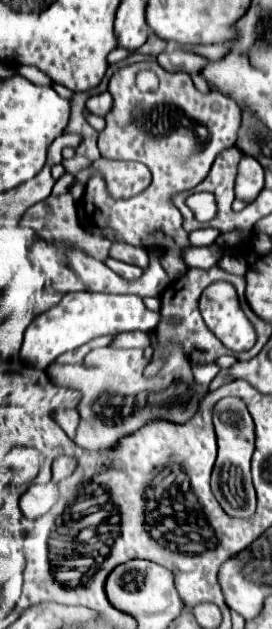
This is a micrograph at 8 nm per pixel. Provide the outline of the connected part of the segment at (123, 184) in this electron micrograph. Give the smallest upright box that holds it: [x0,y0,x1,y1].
[76,158,152,198]

